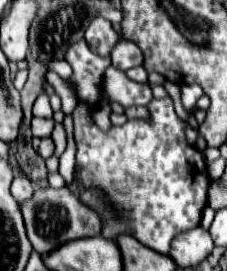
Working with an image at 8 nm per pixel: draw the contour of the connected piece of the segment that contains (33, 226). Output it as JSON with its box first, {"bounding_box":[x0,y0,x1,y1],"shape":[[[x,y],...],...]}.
{"bounding_box":[21,187,101,253],"shape":[[[45,187],[45,189],[35,189],[33,197],[21,203],[21,213],[25,219],[25,227],[27,227],[27,235],[29,241],[33,245],[33,249],[37,253],[47,253],[51,249],[55,249],[61,243],[67,243],[71,239],[81,239],[81,237],[93,237],[101,233],[101,217],[87,205],[83,205],[77,195],[73,195],[69,191],[69,187],[63,189],[53,189],[53,187]]]}

